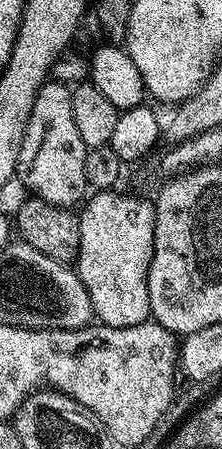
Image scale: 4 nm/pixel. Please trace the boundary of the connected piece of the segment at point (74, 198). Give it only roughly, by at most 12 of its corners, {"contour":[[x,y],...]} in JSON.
{"contour":[[65,83],[32,102],[16,176],[61,208],[83,203],[87,148]]}

